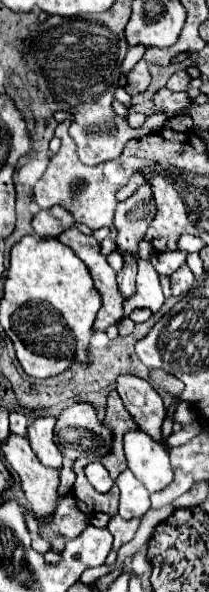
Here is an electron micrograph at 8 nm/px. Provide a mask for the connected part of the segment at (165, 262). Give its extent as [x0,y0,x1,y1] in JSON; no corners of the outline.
[150,252,186,276]

